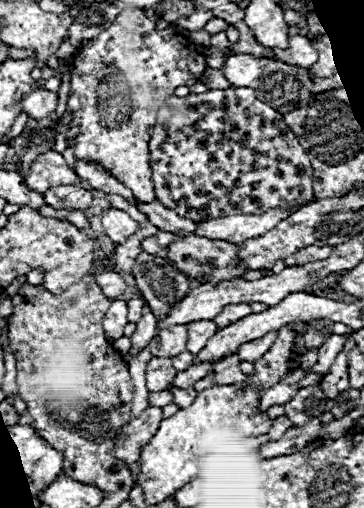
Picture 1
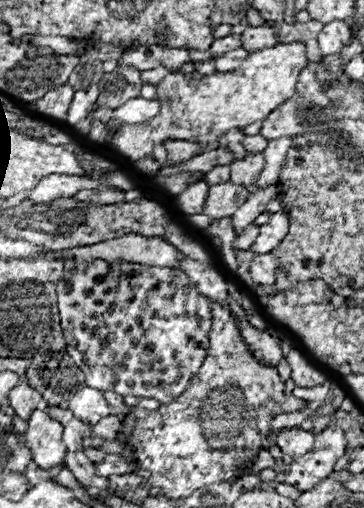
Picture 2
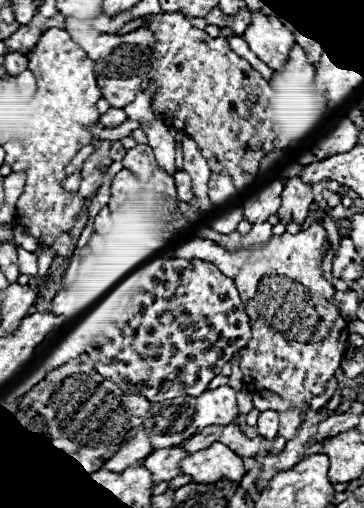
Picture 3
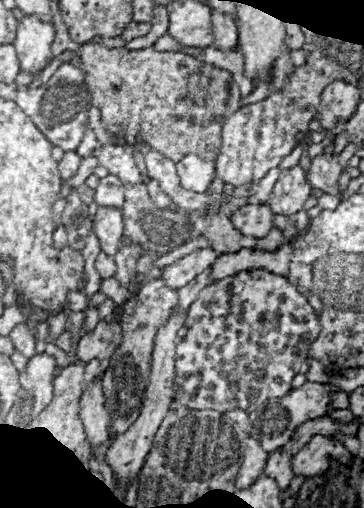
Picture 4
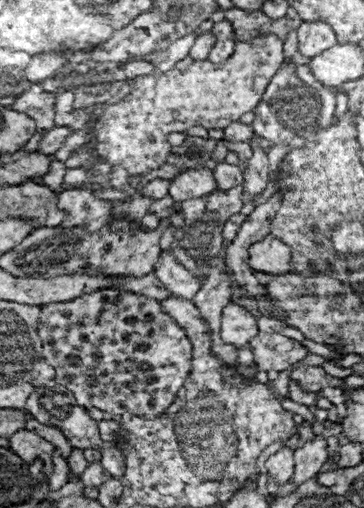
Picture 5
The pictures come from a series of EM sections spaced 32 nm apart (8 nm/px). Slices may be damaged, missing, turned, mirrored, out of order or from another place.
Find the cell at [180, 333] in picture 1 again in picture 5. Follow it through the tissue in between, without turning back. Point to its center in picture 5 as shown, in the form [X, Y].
[226, 175]

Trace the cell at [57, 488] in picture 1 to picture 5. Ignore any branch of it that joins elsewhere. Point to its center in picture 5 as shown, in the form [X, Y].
[335, 66]

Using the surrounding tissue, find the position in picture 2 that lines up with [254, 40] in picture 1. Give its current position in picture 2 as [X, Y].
[66, 429]

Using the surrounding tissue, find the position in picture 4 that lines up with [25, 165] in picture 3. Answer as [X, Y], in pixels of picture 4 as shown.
[12, 241]

